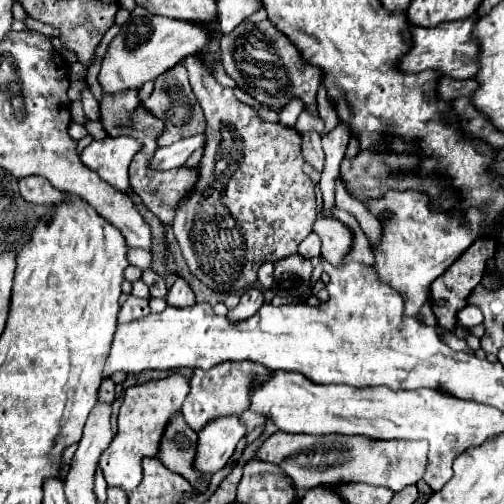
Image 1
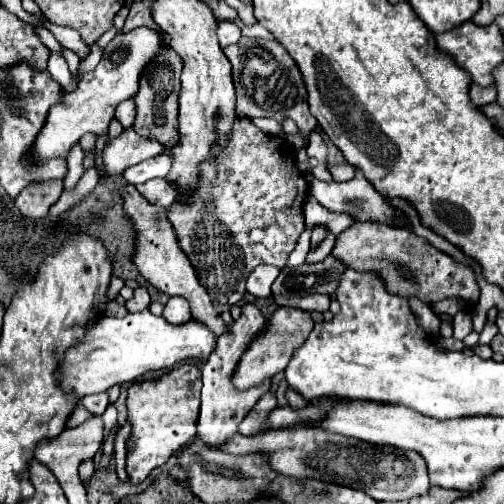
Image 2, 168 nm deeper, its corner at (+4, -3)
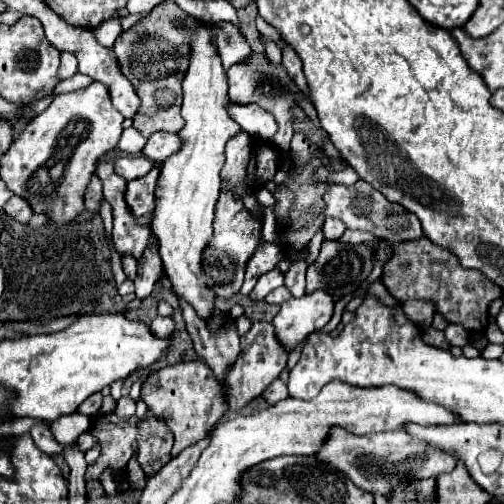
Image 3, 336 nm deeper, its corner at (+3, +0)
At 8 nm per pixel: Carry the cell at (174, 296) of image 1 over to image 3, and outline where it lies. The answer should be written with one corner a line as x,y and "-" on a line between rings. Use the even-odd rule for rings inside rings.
155,317
153,321
151,321
151,333
155,335
155,337
159,337
159,339
165,339
165,337
171,337
171,333
173,333
173,319
169,319
169,317

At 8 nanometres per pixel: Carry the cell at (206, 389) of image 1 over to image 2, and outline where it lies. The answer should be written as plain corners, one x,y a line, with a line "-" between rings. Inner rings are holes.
278,308
270,320
268,320
268,336
260,336
260,340
256,340
256,344
252,348
248,348
248,352
242,354
234,374
232,374
232,386
236,390
248,390
252,386
260,386
262,382
274,378
278,372
282,372
288,364
288,356
292,354
292,348
296,348
296,344
300,344
300,340
304,340
304,336
308,336
308,328
312,328
312,318
296,308

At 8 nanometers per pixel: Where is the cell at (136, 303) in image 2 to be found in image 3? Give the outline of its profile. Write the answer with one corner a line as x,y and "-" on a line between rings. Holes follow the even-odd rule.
151,233
151,241
149,247
143,251
141,259
137,261
137,277
135,277
135,295
139,299
145,299
151,295
155,283
159,281
159,277
163,275
163,263
159,257
159,245
155,235

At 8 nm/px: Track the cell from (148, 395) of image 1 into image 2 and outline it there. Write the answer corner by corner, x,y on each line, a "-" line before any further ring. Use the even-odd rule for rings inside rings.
184,364
184,366
164,374
158,380
134,382
128,388
126,408
128,408
128,422
132,424
132,430
130,430
130,436
126,438
126,472
128,472
130,484
136,486
136,484
144,482
154,468
166,464
174,452
178,452
180,448
184,448
188,442
194,440
196,416
200,412
200,388
202,388
200,370
194,364

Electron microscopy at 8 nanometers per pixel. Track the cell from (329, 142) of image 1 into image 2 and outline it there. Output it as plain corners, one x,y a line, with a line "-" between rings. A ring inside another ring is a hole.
324,224
324,228
326,228
326,240
324,240
324,242
320,242
320,246
316,246
316,248
312,248
312,250
310,250
310,254
308,254
306,262
320,262
320,260
324,260
324,258
330,254
332,244
334,244
334,240
336,240
336,236
334,236
334,232
332,232
326,224

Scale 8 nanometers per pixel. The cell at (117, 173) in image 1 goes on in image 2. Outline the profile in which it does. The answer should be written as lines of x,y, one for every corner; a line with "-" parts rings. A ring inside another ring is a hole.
126,128
120,136
108,140
108,144
104,146
102,172
104,176
118,176
126,168
144,162
152,156
158,156
160,152
164,152
164,146
160,142
138,136
132,128

